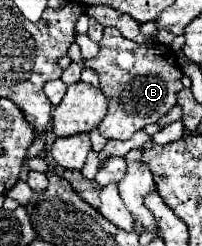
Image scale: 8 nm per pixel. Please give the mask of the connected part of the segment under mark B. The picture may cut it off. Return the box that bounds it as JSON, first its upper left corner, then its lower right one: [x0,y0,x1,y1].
[61,28,183,140]

